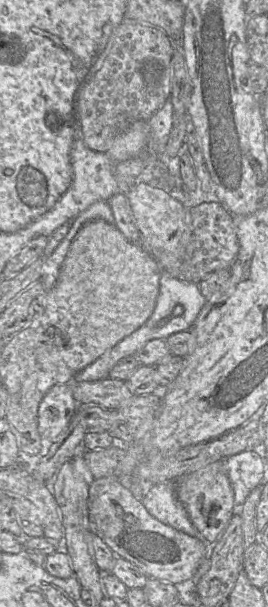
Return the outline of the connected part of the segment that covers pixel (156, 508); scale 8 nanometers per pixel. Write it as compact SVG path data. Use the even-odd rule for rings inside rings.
M176 481L154 484L141 501L160 522L192 536L200 536L176 495Z

